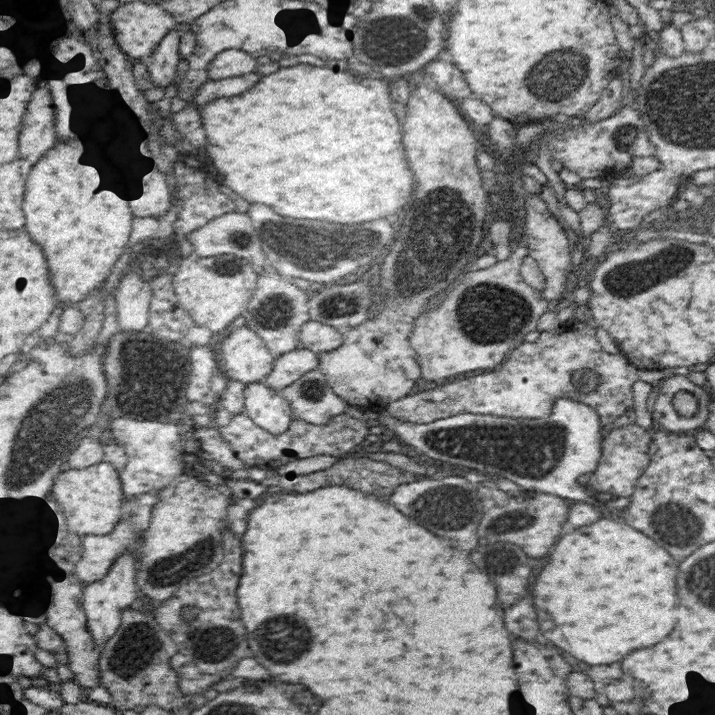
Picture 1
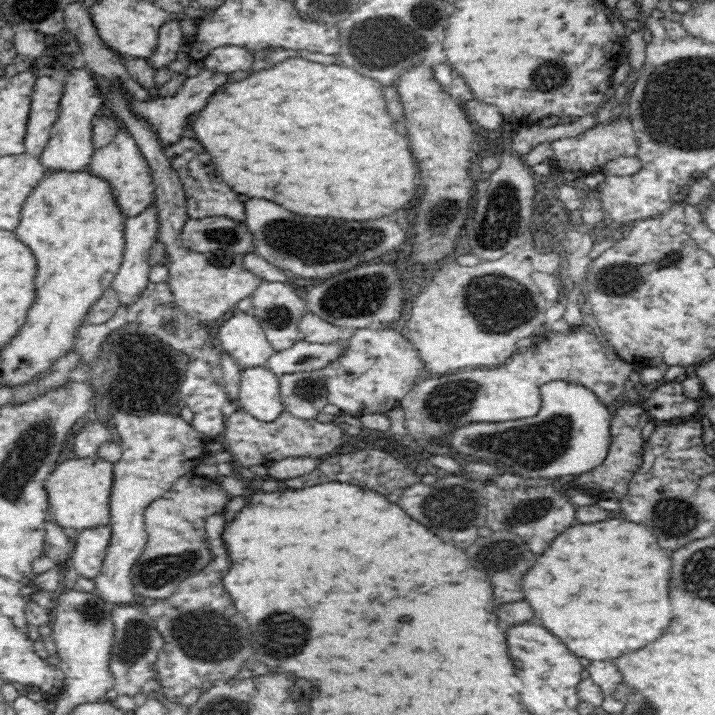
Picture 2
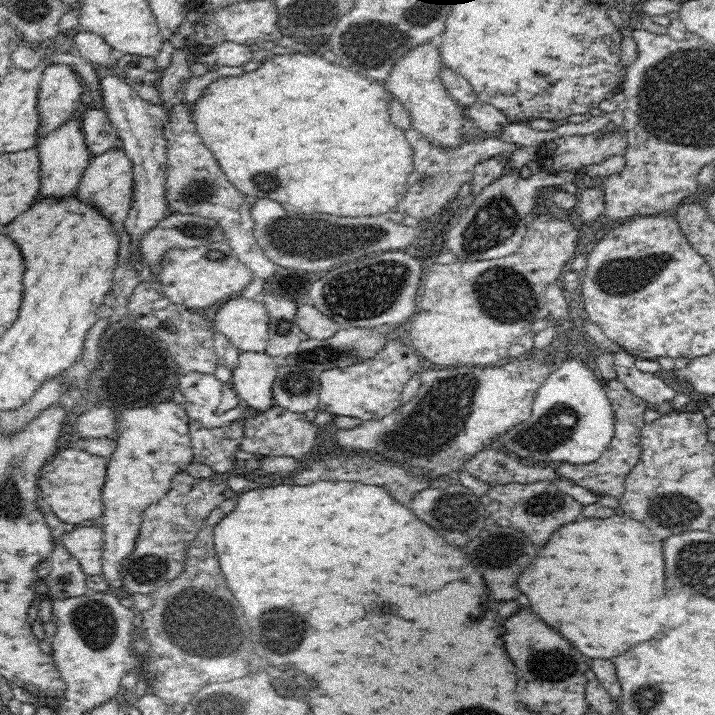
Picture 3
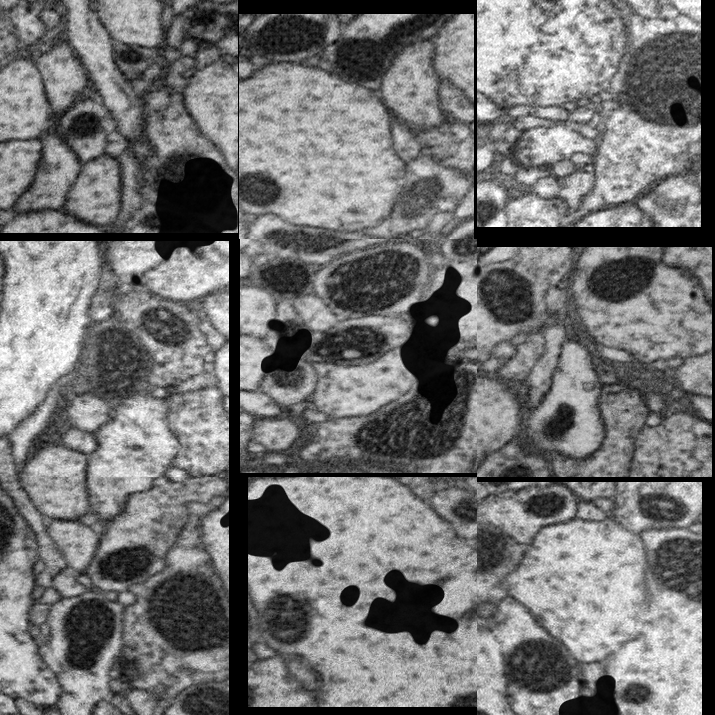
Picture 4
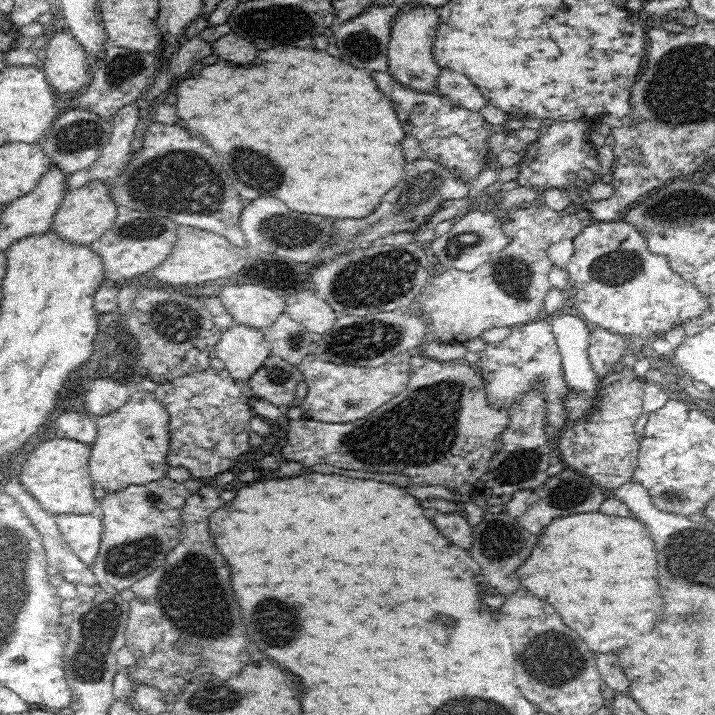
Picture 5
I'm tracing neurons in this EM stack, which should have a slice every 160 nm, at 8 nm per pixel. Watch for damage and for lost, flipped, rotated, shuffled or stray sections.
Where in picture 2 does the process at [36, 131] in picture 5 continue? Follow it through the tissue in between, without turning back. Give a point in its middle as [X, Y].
[3, 134]

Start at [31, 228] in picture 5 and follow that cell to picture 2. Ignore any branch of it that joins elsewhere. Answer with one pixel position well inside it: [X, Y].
[72, 148]

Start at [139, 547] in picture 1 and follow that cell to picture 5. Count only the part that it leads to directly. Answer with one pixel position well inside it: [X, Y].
[83, 532]

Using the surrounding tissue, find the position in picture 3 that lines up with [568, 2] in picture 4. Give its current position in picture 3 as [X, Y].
[582, 14]

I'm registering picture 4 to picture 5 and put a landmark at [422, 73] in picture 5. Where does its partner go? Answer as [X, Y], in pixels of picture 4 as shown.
[419, 87]

